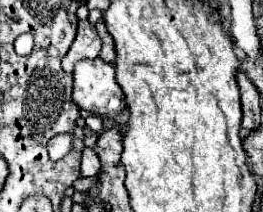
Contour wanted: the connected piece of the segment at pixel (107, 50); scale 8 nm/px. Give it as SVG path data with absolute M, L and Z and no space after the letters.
M98 21L96 23L96 29L98 29L98 35L102 39L102 51L100 51L100 59L104 61L114 61L116 59L116 51L114 51L114 41L104 25L104 21Z

